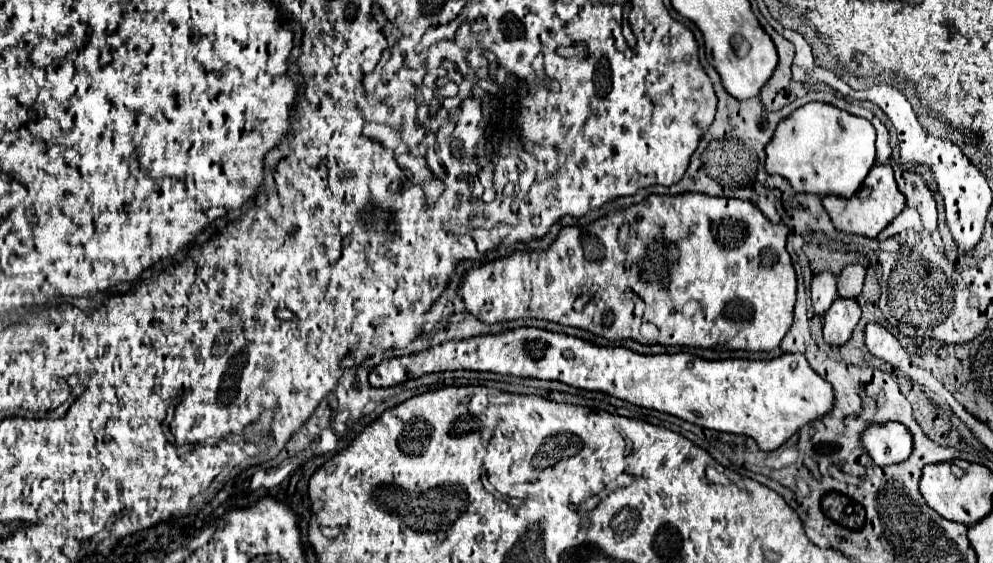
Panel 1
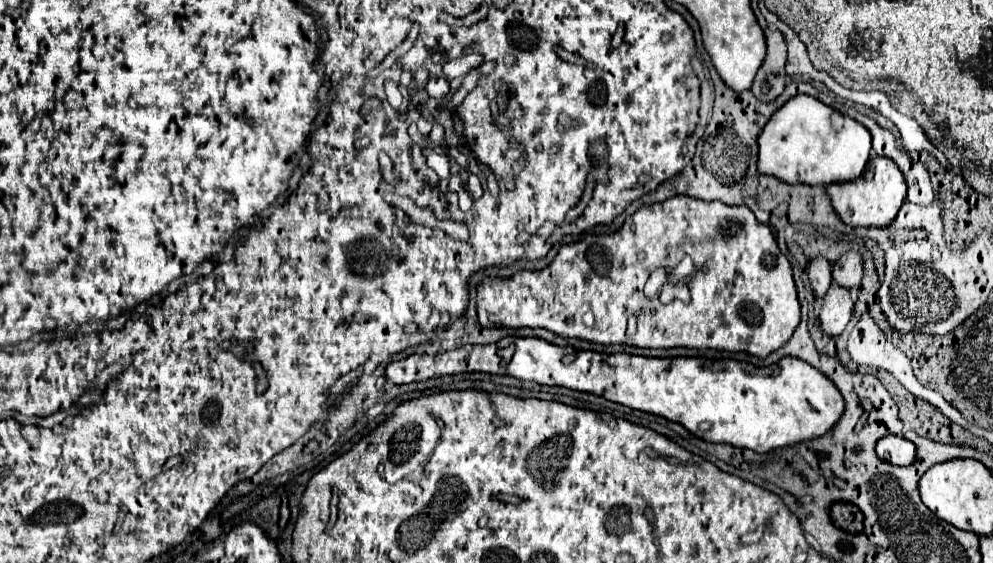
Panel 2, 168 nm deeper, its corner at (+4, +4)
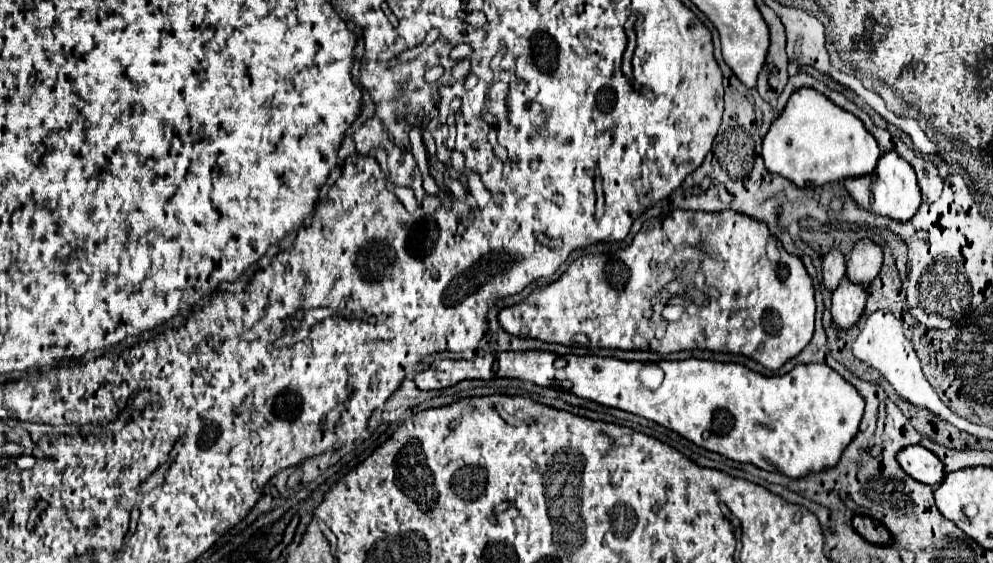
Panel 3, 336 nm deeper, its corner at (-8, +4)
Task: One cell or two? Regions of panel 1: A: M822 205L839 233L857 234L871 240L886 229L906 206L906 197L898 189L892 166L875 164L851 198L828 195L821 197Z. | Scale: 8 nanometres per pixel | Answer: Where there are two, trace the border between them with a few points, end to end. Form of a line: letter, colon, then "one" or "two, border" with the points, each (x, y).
A: one

